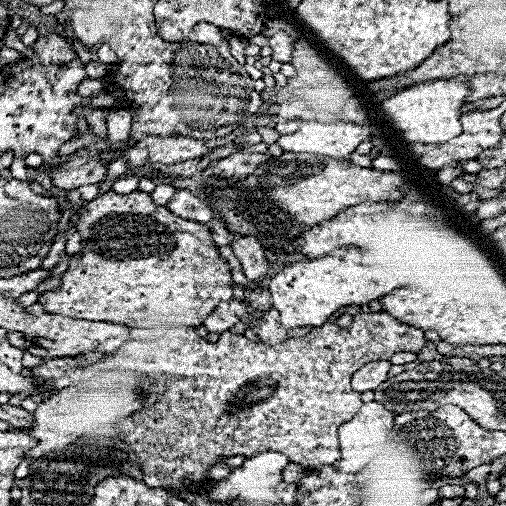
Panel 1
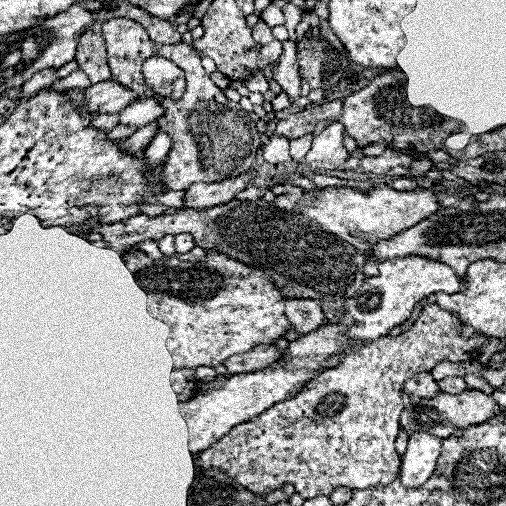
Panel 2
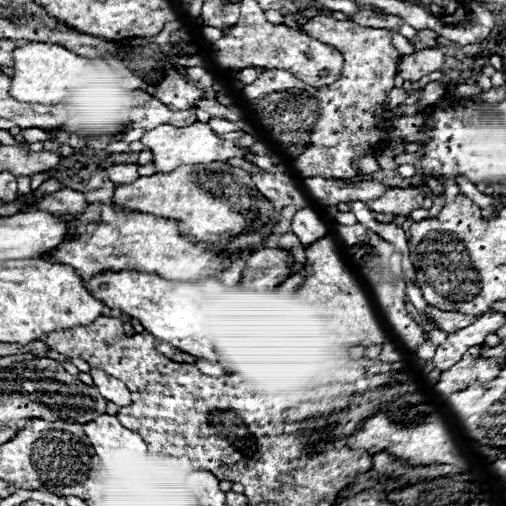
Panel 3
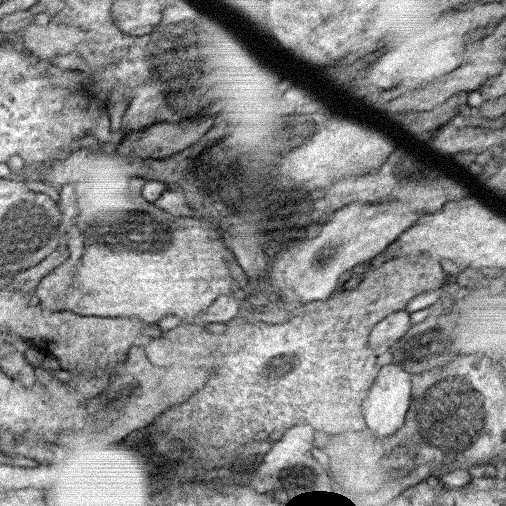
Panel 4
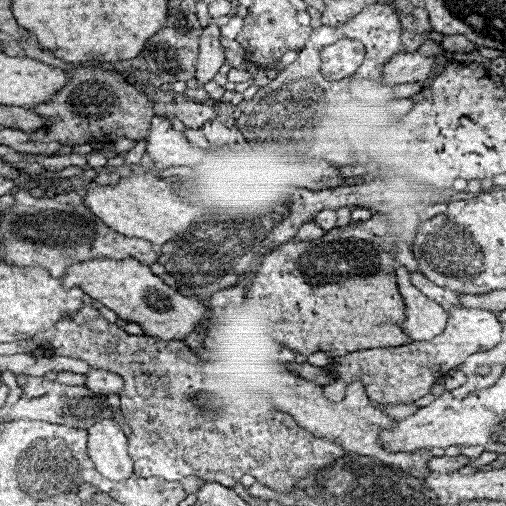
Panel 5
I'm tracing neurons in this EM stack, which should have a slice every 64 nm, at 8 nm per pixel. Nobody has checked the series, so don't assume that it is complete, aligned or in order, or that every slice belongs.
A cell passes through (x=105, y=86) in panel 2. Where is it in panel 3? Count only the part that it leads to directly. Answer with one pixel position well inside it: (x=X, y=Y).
(x=422, y=62)

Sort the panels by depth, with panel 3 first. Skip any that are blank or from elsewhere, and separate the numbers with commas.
3, 1, 4, 5, 2

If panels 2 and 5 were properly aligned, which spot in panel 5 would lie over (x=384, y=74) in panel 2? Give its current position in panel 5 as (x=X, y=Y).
(x=111, y=69)

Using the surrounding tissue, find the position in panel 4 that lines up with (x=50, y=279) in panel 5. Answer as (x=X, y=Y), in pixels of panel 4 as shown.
(x=442, y=213)

